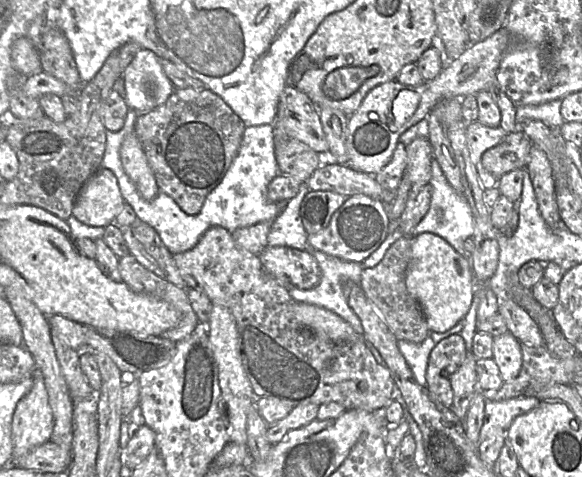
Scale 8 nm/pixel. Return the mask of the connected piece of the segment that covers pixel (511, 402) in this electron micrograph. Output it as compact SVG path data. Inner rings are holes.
M533 396L517 397L504 401L485 400L484 421L480 430L480 441L484 440L491 429L506 431L512 421L541 403Z

